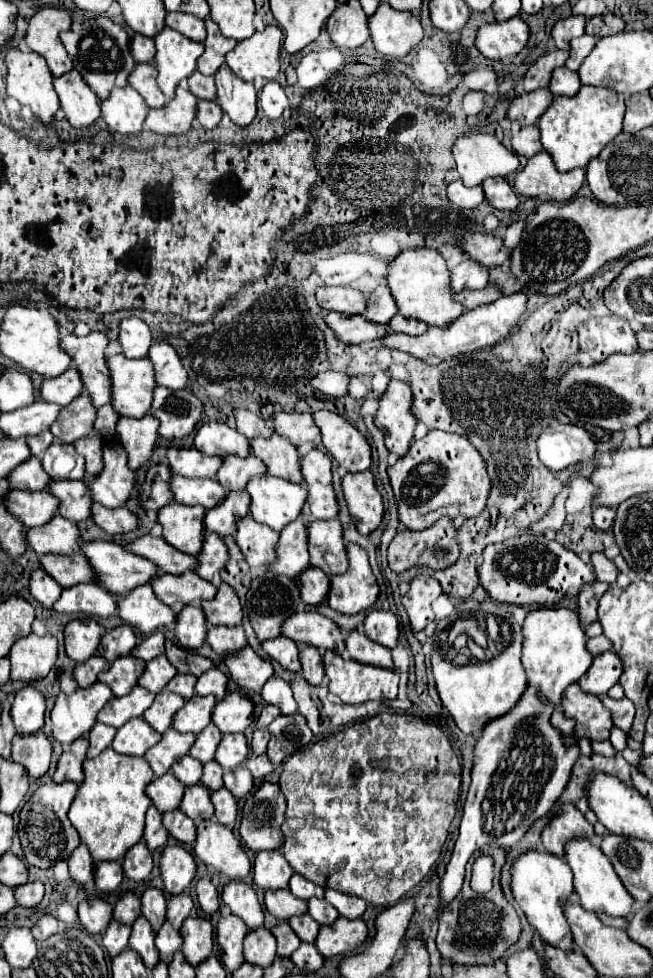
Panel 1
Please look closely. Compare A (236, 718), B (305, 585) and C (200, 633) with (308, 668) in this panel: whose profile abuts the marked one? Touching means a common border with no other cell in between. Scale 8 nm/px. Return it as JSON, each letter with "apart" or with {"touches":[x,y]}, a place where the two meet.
{"A":"apart","B":"apart","C":"apart"}

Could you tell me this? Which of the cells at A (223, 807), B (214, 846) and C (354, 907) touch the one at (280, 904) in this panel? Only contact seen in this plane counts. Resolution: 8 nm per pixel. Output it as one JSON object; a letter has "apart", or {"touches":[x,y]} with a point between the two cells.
{"A":"apart","B":"apart","C":"apart"}

